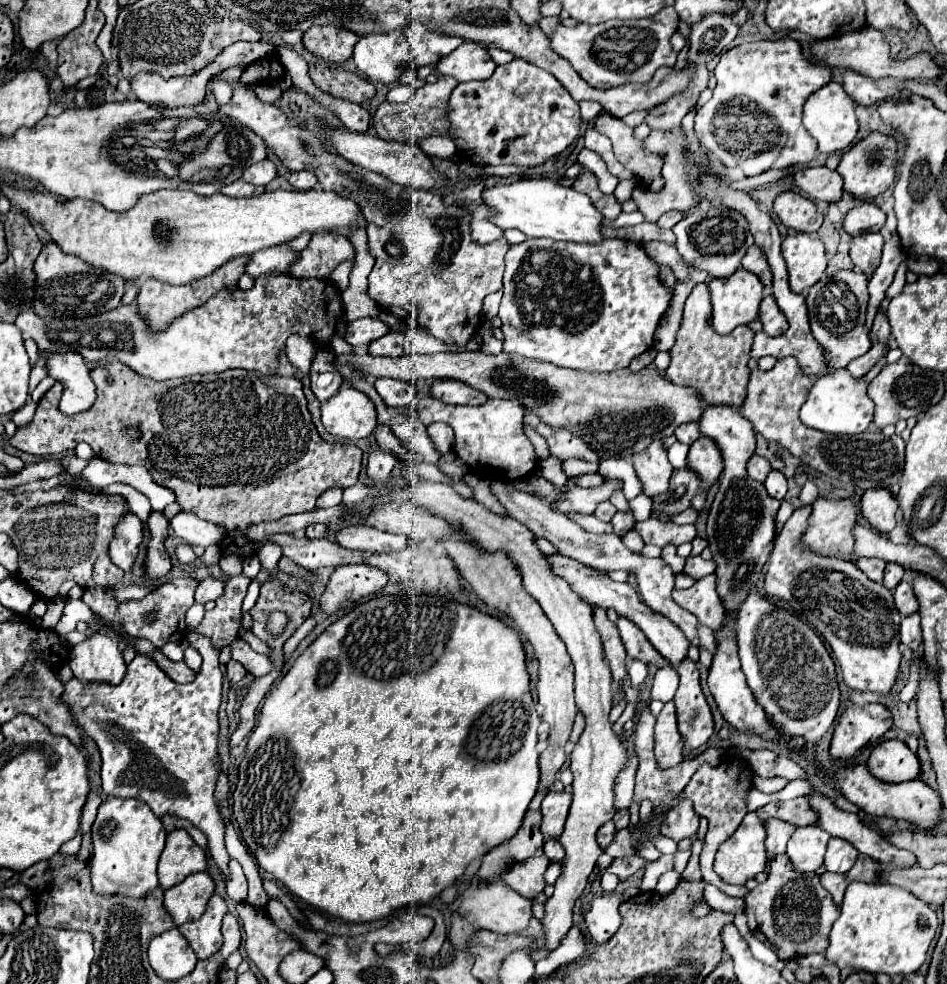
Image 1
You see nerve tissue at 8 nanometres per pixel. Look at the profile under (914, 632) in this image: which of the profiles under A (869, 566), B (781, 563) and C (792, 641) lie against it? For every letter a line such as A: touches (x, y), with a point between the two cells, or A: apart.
A: apart
B: touches (898, 632)
C: apart

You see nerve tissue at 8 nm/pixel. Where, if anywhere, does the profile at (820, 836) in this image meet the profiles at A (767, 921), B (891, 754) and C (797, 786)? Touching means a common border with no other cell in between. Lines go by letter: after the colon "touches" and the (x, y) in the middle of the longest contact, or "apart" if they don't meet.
A: touches (794, 867)
B: apart
C: apart

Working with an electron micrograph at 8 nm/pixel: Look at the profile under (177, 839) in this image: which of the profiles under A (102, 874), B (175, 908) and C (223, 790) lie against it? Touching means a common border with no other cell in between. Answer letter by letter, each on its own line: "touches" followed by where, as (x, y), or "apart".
A: touches (158, 860)
B: touches (184, 879)
C: apart

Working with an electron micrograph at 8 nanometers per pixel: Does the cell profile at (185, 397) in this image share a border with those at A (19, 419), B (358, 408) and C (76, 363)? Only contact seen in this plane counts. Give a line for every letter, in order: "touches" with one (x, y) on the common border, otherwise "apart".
A: touches (31, 418)
B: touches (345, 441)
C: touches (62, 391)

